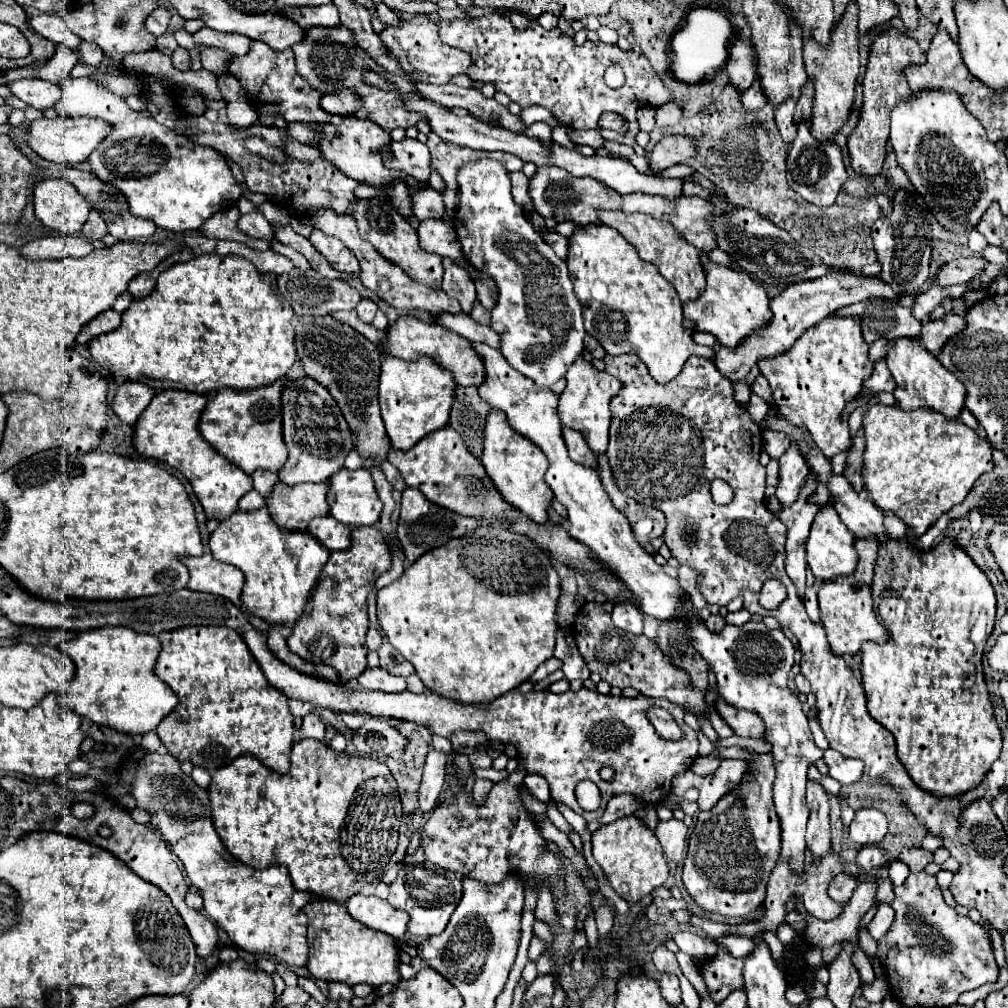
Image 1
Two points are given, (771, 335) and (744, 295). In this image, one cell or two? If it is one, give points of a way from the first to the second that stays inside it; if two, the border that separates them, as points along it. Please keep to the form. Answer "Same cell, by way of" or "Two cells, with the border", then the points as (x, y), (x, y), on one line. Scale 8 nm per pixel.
Two cells, with the border (732, 348), (739, 346), (745, 337), (750, 336), (752, 332), (759, 331), (760, 328), (772, 320), (772, 311), (769, 307), (771, 296)

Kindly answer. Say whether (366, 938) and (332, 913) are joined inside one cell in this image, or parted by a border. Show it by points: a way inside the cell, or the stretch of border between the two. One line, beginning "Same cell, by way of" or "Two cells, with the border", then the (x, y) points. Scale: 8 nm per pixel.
Same cell, by way of (347, 926)

